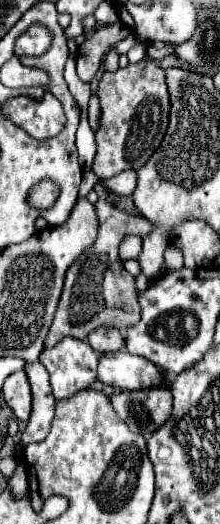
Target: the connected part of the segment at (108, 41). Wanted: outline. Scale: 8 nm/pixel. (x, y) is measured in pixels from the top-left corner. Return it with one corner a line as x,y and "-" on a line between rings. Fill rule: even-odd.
121,22
117,24
109,24
99,28
91,38
87,38
79,48
77,48
77,76
83,82
91,82
103,62
105,52
121,42
123,38
127,38
131,34
129,26
121,26

